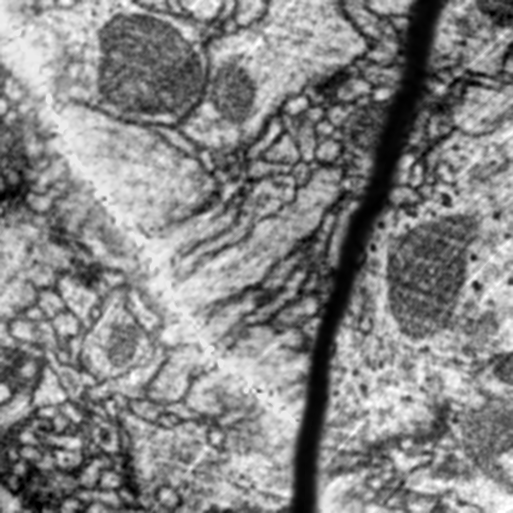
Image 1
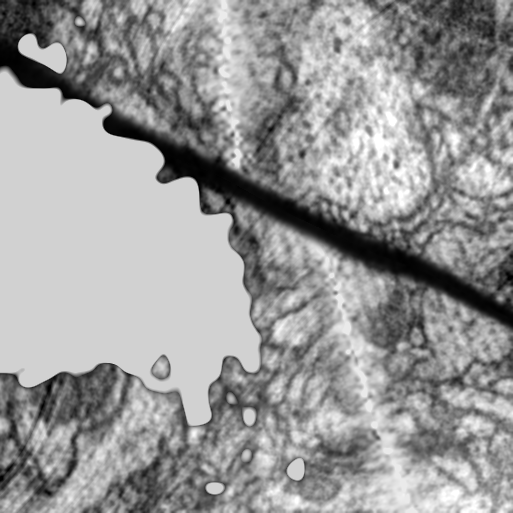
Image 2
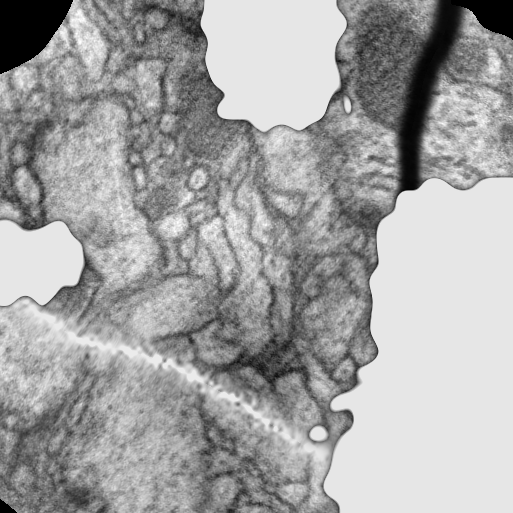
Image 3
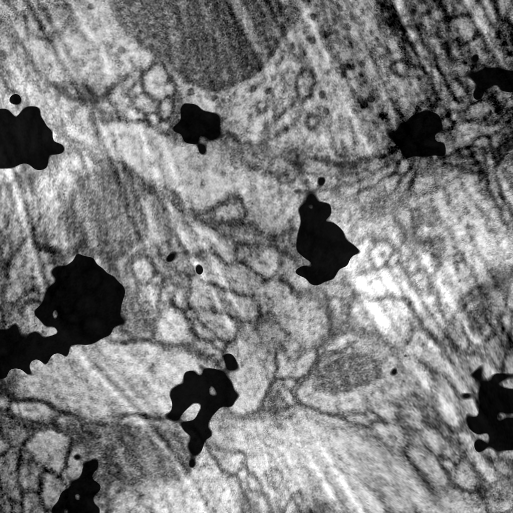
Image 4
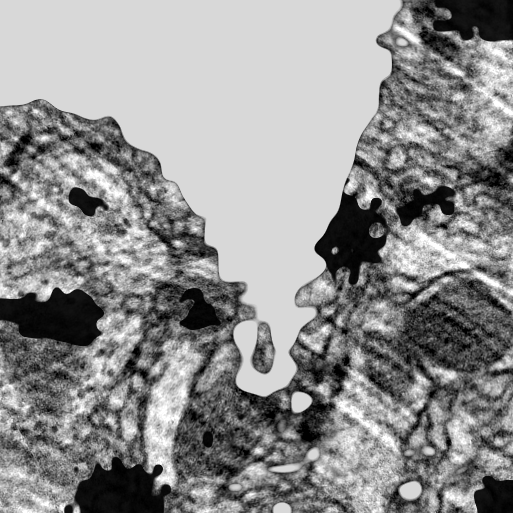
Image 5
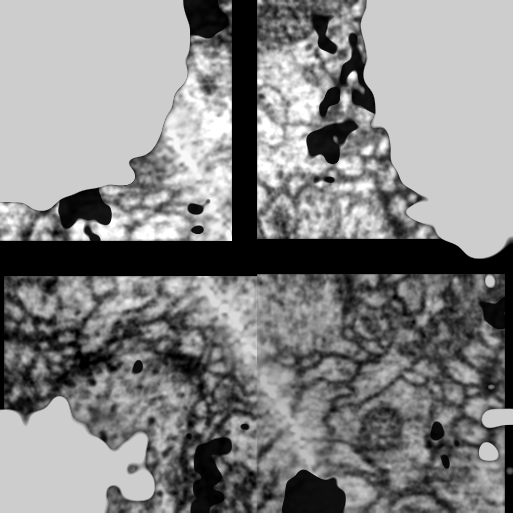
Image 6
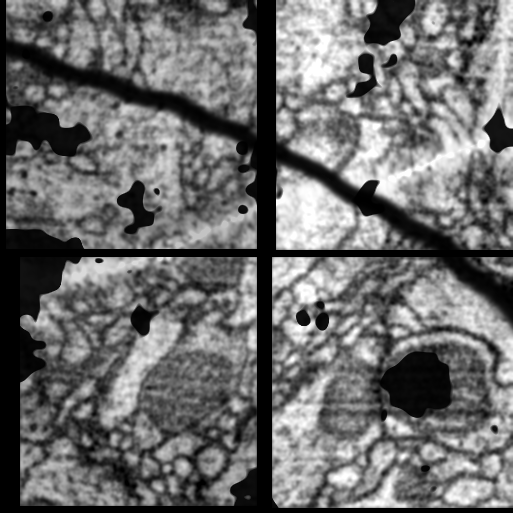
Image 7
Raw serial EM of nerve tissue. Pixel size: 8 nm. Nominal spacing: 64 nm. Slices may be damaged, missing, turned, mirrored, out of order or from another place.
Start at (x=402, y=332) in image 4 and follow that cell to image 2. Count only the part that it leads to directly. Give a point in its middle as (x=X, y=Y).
(x=384, y=306)

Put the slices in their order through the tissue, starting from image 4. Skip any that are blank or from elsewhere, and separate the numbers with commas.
4, 3, 6, 1, 5, 7, 2

